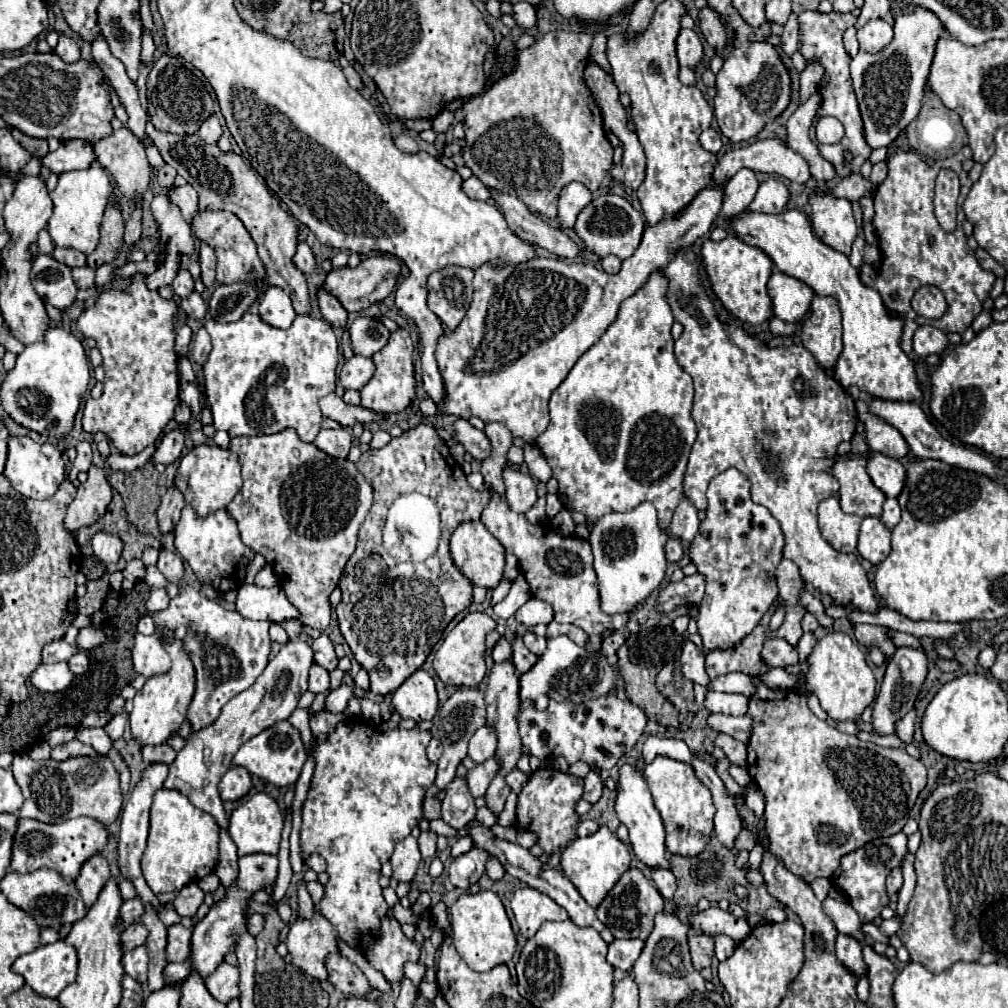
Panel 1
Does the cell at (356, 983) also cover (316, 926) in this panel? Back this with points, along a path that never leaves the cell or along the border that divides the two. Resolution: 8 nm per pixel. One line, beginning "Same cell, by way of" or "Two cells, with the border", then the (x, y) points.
Two cells, with the border (328, 980), (328, 971), (325, 967), (325, 961), (327, 960), (327, 957), (329, 955), (340, 953)

